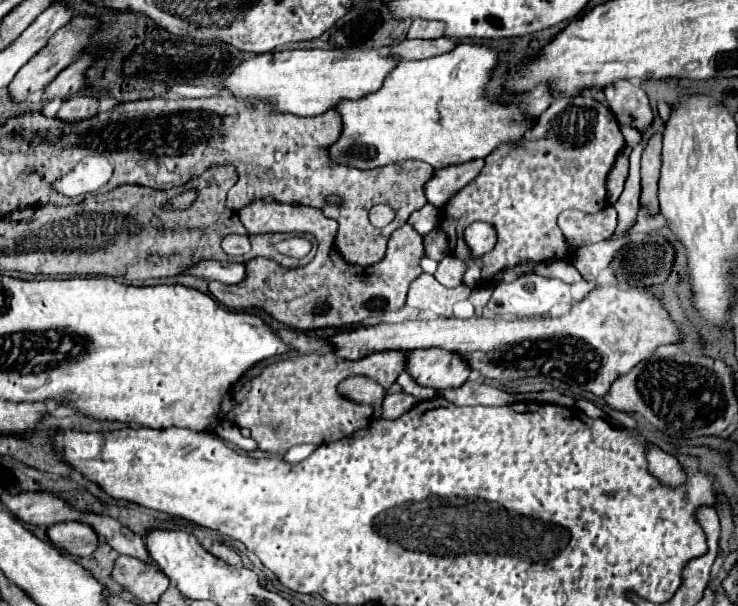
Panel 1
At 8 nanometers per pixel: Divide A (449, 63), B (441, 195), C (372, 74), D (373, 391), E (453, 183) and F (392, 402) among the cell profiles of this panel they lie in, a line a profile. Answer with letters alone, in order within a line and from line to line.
A
B E
C
D
F

